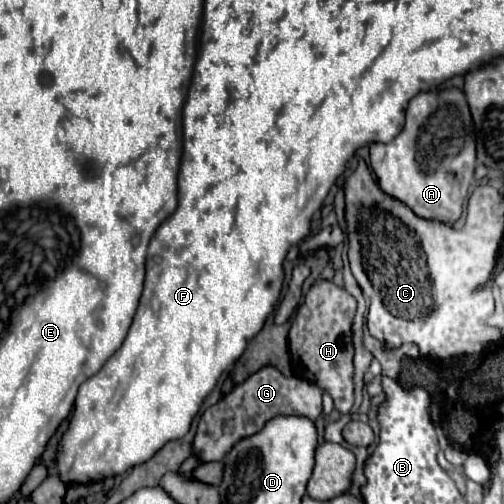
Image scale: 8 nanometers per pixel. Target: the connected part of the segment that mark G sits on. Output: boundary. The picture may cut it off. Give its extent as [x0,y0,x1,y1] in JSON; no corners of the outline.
[193,367,321,461]

